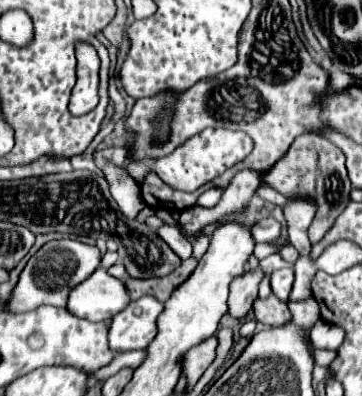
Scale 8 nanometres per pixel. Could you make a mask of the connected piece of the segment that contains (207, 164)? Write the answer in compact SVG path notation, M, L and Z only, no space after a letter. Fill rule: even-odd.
M204 129L200 135L190 137L184 145L176 151L160 159L143 159L140 163L130 163L130 175L140 181L148 171L156 171L158 177L168 186L180 191L196 191L200 185L212 181L214 177L222 175L228 167L232 167L232 147L234 149L234 163L244 159L252 151L252 139L244 131L230 131L230 129ZM230 155L230 157L228 157ZM230 159L230 165L228 165Z

